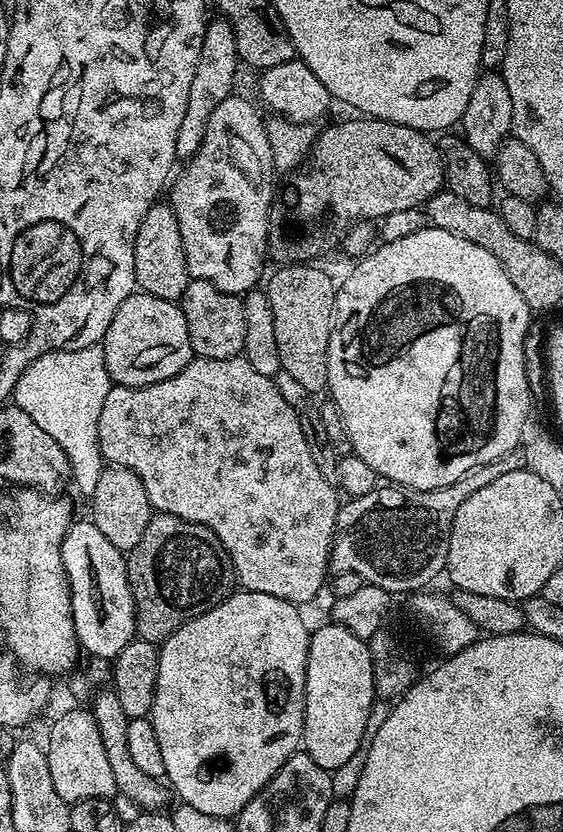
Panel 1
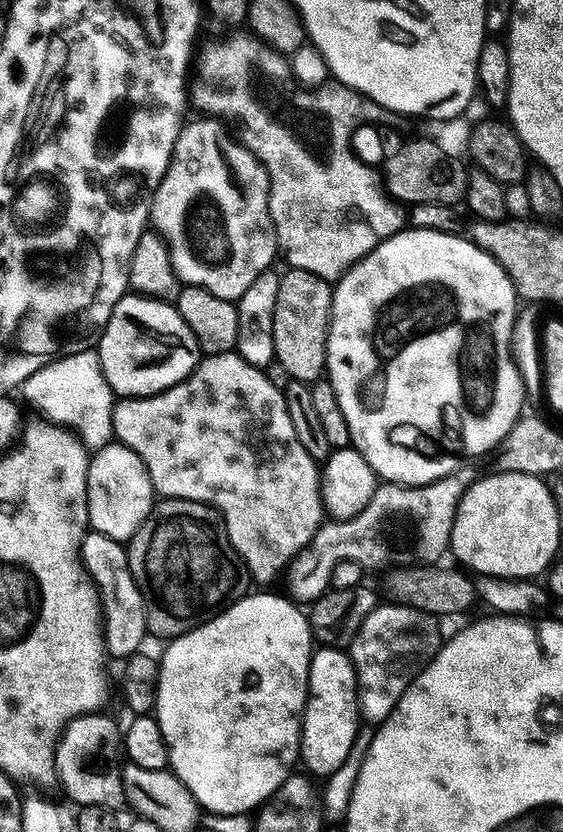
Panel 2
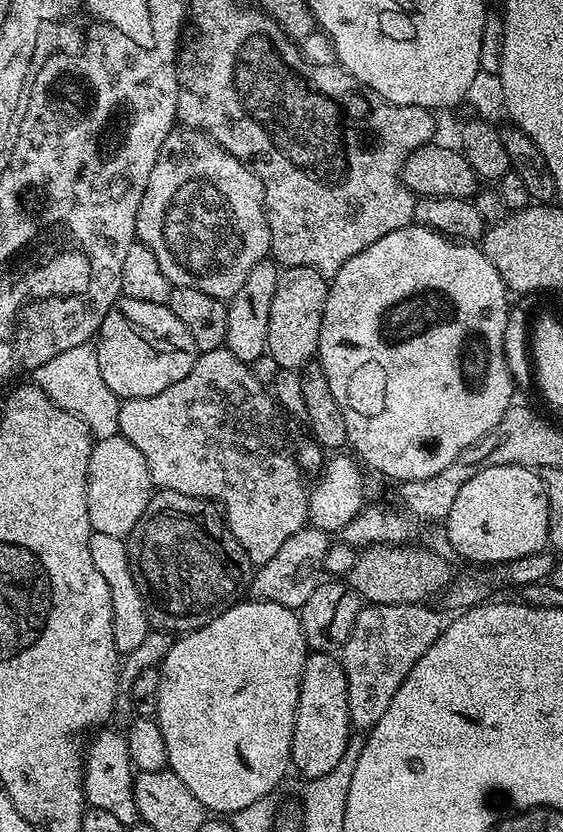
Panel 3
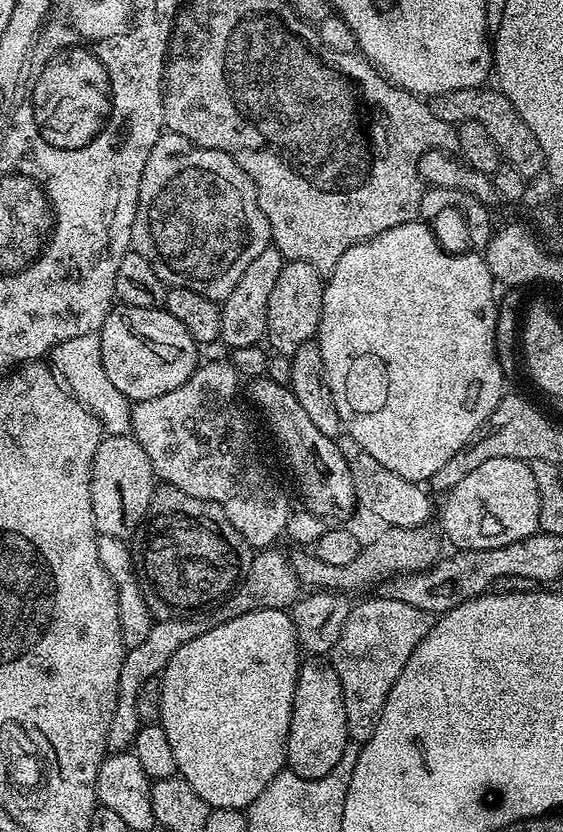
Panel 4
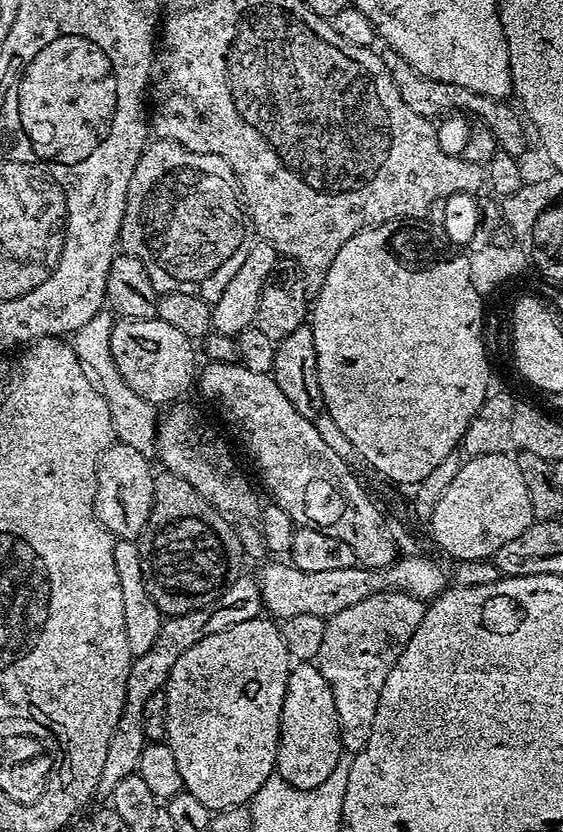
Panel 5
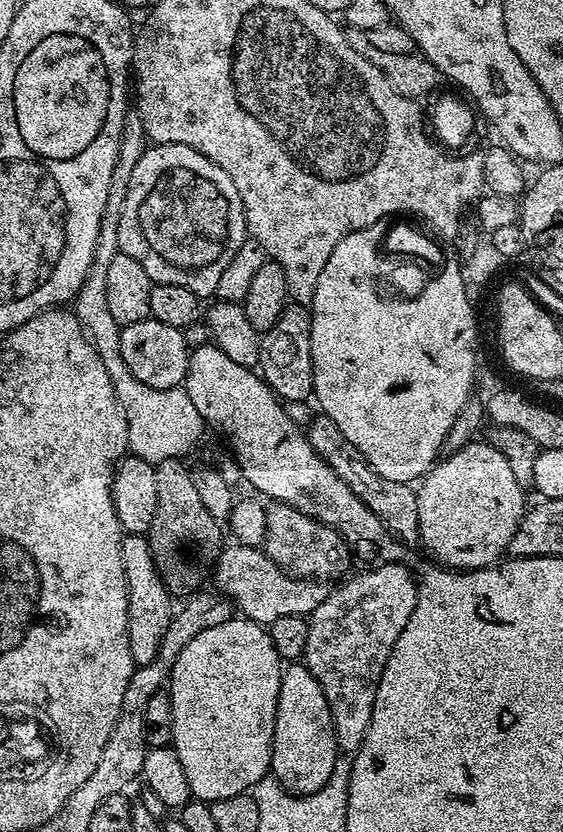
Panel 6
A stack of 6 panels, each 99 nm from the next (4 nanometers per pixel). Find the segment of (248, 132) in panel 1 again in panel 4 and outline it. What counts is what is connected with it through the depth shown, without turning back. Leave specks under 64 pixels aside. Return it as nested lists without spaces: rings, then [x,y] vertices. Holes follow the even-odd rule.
[[[165,130],[160,133],[158,142],[154,142],[154,150],[150,150],[150,158],[146,158],[146,166],[142,170],[136,204],[148,204],[146,214],[150,214],[150,218],[166,218],[166,236],[148,236],[144,214],[136,212],[132,227],[132,248],[142,254],[150,266],[154,266],[154,274],[158,274],[160,281],[168,288],[198,290],[198,294],[222,302],[230,290],[238,286],[238,278],[242,278],[246,266],[250,266],[250,262],[254,262],[262,250],[270,247],[272,231],[266,222],[266,214],[262,214],[258,206],[254,182],[244,173],[242,166],[238,166],[230,154],[198,146],[176,132]],[[186,166],[198,166],[198,194],[182,202],[182,192],[194,192],[194,184],[190,184],[188,178],[182,184],[182,168]]]

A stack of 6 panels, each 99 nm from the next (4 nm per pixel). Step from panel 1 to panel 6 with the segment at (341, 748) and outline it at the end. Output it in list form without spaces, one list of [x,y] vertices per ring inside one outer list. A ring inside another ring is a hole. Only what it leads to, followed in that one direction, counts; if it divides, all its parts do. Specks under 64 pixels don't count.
[[[289,663],[280,677],[276,725],[272,735],[271,775],[287,792],[299,797],[313,796],[328,785],[337,759],[336,727],[326,694],[303,663]]]

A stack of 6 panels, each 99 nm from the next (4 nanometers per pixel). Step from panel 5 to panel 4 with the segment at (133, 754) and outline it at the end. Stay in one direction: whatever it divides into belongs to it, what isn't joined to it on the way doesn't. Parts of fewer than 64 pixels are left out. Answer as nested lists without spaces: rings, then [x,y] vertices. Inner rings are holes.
[[[277,547],[265,548],[257,551],[252,557],[252,564],[248,568],[243,580],[227,593],[226,599],[219,608],[194,616],[190,620],[174,618],[173,620],[156,620],[150,634],[138,646],[127,649],[122,662],[122,670],[118,674],[118,690],[116,691],[116,709],[110,718],[108,727],[108,748],[112,752],[123,752],[131,749],[136,742],[136,732],[142,727],[136,713],[136,699],[138,690],[142,690],[142,682],[157,679],[168,667],[170,658],[186,642],[206,634],[211,628],[230,622],[242,614],[250,614],[254,610],[263,608],[291,609],[292,605],[302,595],[302,585],[294,574],[289,557],[277,551]]]

